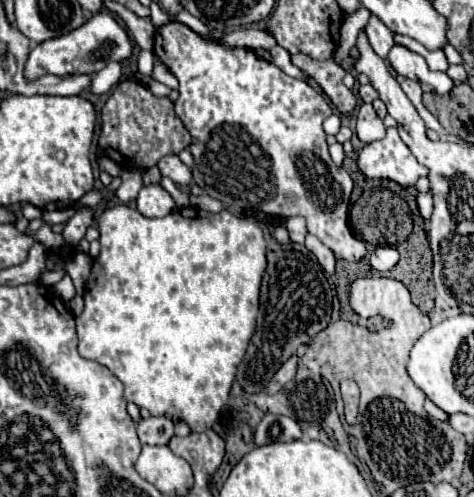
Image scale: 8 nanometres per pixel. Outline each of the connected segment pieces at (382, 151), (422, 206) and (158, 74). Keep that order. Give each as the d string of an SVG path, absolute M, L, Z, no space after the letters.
M387 129L383 139L365 145L357 165L371 179L391 179L405 187L415 185L421 175L427 175L427 169L417 163L397 129Z
M417 191L417 205L419 205L419 211L421 211L421 215L425 219L425 227L427 227L427 221L429 221L431 209L433 209L433 197L431 197L431 193Z
M155 59L155 69L153 69L153 75L151 75L155 81L159 81L159 83L165 83L165 85L169 85L171 89L177 89L179 87L179 83L177 83L177 79L173 77L173 73L169 73L169 69L159 61L159 59Z

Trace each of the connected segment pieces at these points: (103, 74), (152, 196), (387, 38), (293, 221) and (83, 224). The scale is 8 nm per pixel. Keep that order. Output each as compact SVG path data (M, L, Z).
M111 61L103 71L99 71L93 77L93 85L89 85L89 91L95 95L103 95L107 91L113 89L113 85L117 85L121 79L121 65Z
M147 185L137 195L137 209L145 217L165 217L175 209L173 197L161 185Z
M371 15L369 23L367 23L367 27L365 27L365 33L367 33L367 37L369 37L369 43L371 43L373 51L375 51L381 59L387 59L389 49L395 45L393 33L391 33L377 17L373 17L373 15Z
M289 217L285 225L287 225L291 241L295 241L295 243L303 243L305 241L307 227L305 227L305 219L303 217Z
M85 207L83 211L75 213L67 223L65 223L65 229L63 229L63 239L69 243L69 245L77 245L83 237L85 237L85 231L87 227L93 223L93 209L91 207Z

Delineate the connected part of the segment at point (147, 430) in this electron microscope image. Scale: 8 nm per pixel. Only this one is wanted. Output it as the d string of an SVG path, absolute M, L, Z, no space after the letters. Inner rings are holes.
M147 417L137 425L137 435L141 443L147 445L167 445L173 433L173 421L169 417Z

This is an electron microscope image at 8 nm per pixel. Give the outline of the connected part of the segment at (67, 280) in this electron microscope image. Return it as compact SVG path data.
M65 275L59 283L55 283L53 285L53 291L67 303L73 295L75 295L75 289L73 289L73 281L71 281L71 277L69 275Z

